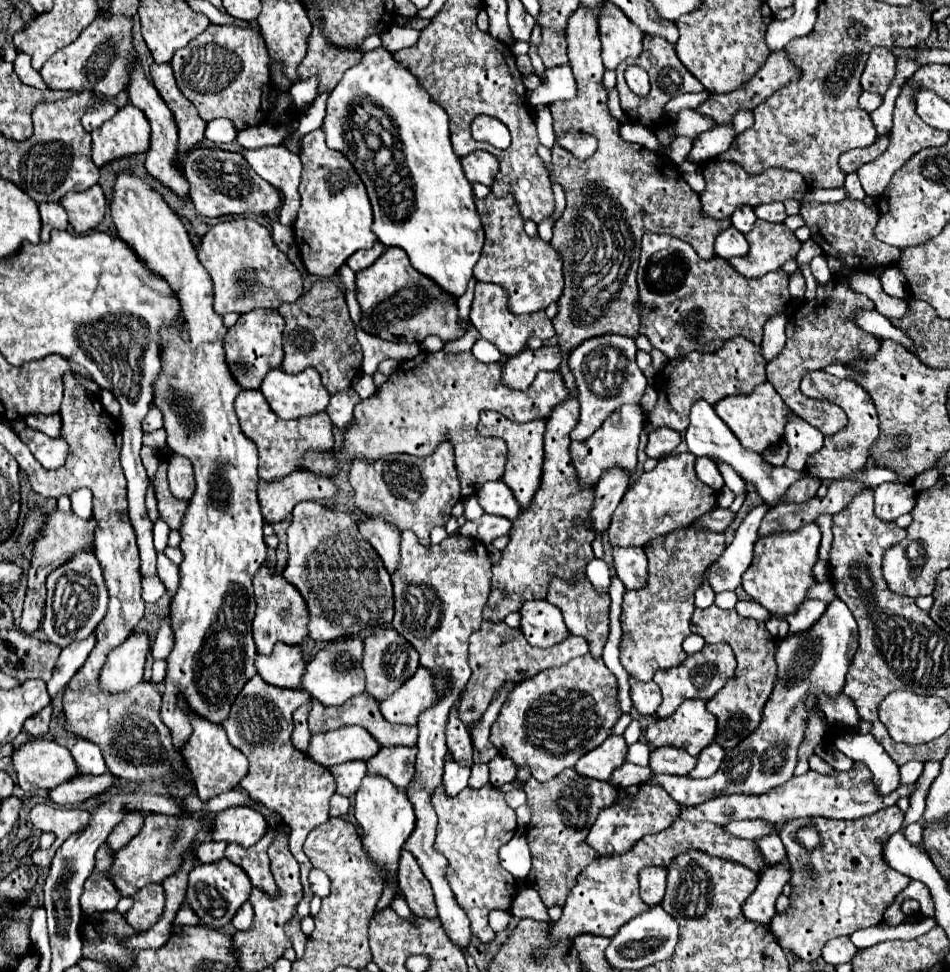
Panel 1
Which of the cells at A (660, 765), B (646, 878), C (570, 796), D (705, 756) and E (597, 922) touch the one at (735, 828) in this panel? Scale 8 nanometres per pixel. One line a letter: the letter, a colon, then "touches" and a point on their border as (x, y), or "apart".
A: apart
B: apart
C: apart
D: apart
E: touches (736, 835)

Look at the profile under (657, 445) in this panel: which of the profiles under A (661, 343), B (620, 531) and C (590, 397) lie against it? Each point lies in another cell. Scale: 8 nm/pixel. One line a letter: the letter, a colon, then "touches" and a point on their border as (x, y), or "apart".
A: apart
B: touches (666, 455)
C: apart

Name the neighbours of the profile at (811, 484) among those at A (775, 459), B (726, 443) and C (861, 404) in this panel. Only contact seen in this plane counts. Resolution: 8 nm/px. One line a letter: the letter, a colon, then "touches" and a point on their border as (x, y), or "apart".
A: apart
B: touches (789, 486)
C: touches (812, 476)

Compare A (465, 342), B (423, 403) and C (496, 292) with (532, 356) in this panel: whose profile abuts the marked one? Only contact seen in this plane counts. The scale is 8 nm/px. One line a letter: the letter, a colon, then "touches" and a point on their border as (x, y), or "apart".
A: apart
B: touches (531, 382)
C: touches (517, 353)

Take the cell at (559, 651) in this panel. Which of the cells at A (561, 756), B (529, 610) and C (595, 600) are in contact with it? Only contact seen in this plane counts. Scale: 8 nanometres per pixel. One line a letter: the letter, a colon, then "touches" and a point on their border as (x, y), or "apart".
A: touches (552, 667)
B: touches (539, 646)
C: touches (583, 639)

